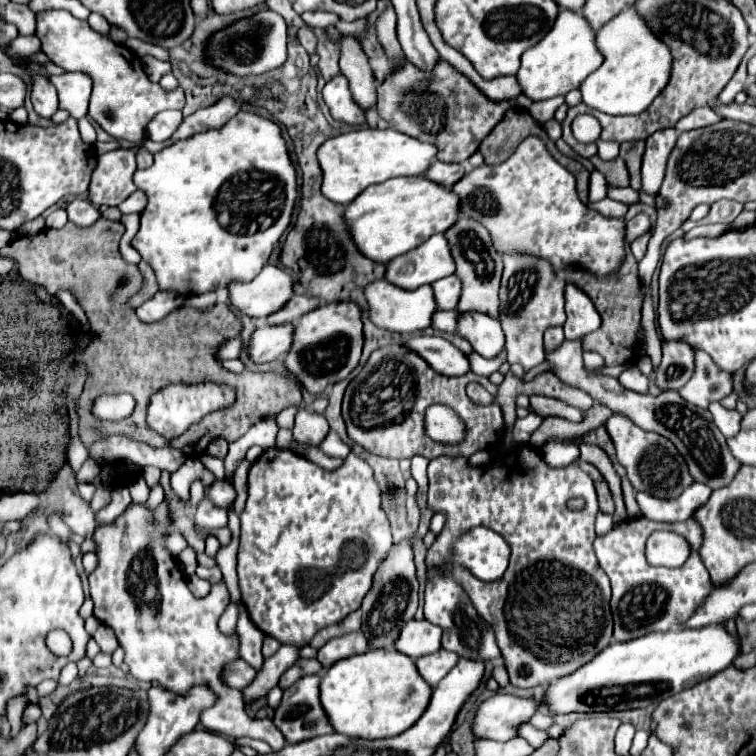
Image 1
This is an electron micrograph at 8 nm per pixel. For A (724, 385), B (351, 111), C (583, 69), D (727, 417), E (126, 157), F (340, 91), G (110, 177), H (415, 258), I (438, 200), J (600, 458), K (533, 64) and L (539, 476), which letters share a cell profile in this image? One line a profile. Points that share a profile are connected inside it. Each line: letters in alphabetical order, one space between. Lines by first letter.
A
B F
C K
D
E G
H
I
J
L

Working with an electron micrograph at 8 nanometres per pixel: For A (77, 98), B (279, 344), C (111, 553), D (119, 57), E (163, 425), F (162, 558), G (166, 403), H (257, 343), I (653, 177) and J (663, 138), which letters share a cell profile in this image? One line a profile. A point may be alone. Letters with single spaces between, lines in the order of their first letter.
A
B H
C F
D
E G
I J

